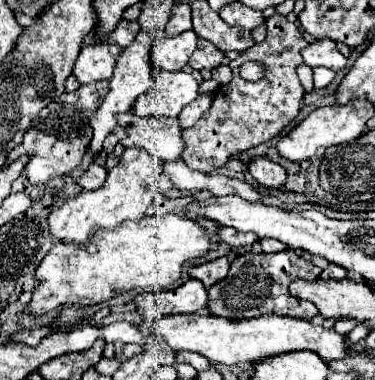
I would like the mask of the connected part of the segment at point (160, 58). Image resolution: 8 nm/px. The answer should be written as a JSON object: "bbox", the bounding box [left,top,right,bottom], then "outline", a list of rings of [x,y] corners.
{"bbox":[151,31,197,71],"outline":[[[185,31],[175,37],[161,37],[153,43],[151,61],[157,69],[181,71],[187,65],[189,55],[195,51],[197,35],[193,31]]]}

